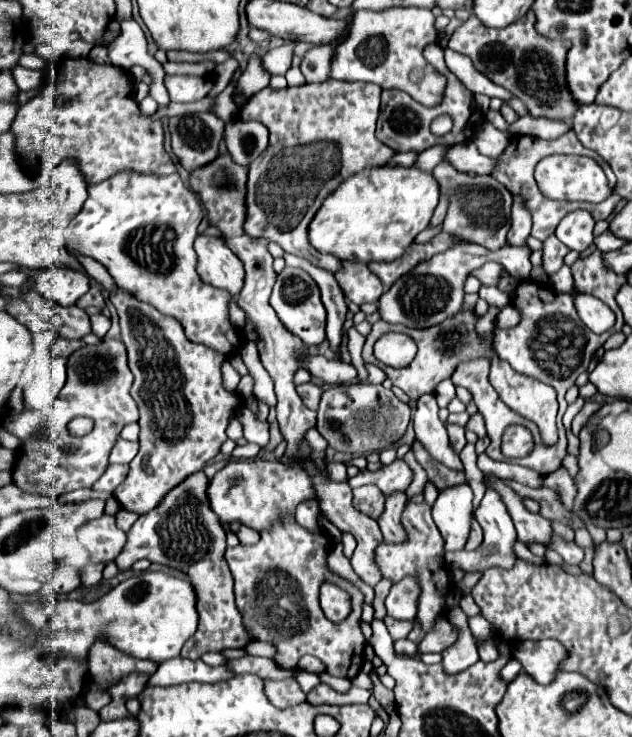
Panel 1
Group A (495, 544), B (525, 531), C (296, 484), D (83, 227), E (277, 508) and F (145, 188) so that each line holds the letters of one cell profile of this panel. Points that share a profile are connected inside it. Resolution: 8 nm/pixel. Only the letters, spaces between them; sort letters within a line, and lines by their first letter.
A
B
C E
D F

